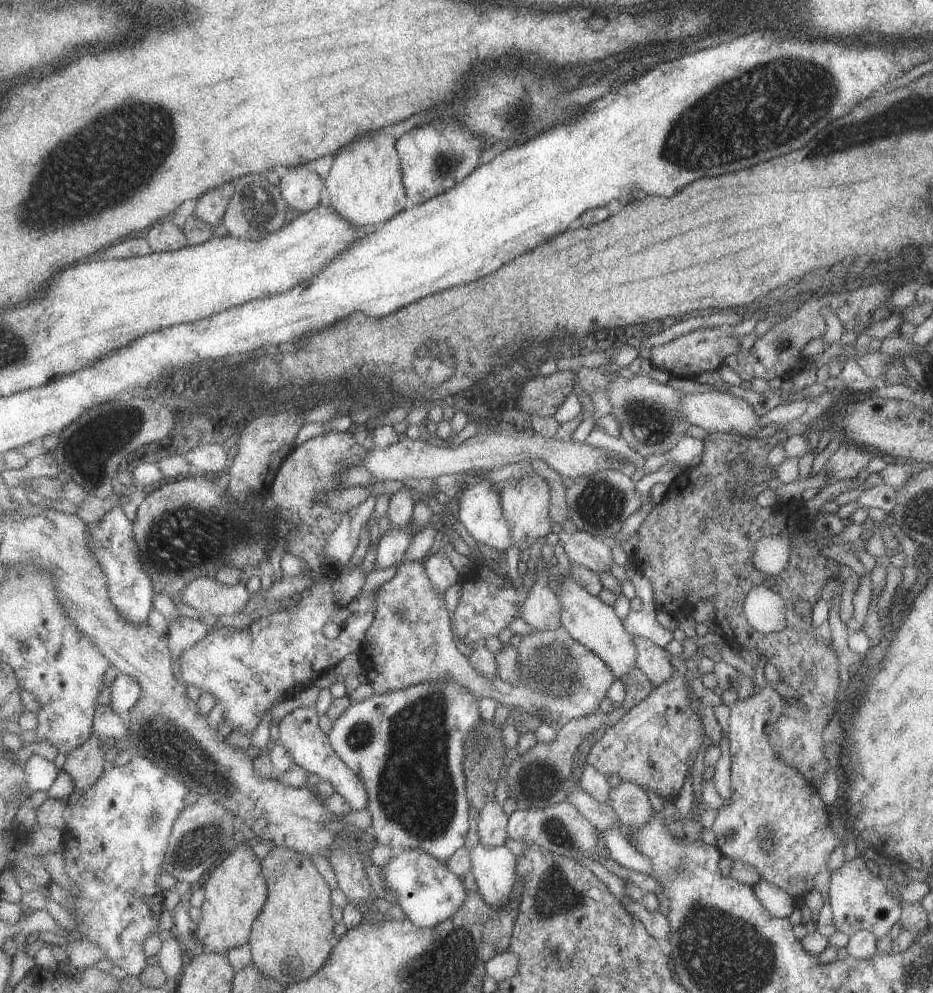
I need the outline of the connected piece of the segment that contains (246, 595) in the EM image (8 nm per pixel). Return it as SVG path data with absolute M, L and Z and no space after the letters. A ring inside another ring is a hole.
M201 577L184 592L184 602L201 613L234 615L246 610L252 593L244 584L226 585L216 577Z

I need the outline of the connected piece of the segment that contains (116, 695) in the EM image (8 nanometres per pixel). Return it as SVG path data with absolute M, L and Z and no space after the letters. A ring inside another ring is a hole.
M123 671L112 684L112 706L116 712L128 717L130 712L145 698L145 691L140 681Z

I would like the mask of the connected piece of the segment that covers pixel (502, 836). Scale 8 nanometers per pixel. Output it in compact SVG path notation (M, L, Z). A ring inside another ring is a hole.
M492 801L480 814L481 840L490 847L502 847L508 842L510 816L500 802Z

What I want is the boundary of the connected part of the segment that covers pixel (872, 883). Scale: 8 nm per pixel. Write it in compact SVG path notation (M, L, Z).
M862 854L832 871L829 898L835 928L849 937L859 931L869 931L877 940L881 939L901 918L901 903L892 897L886 881L874 876L866 867Z

